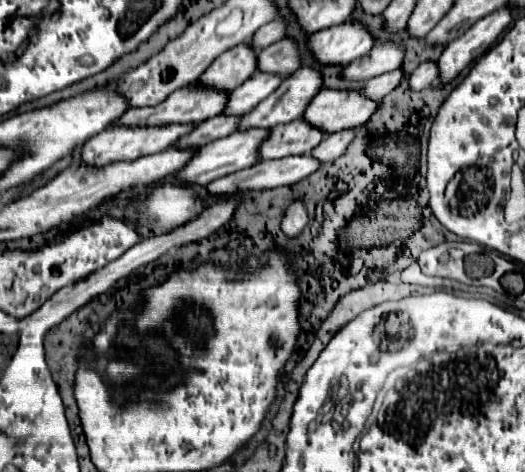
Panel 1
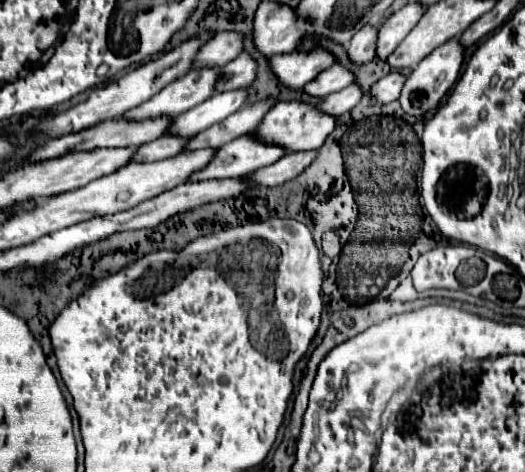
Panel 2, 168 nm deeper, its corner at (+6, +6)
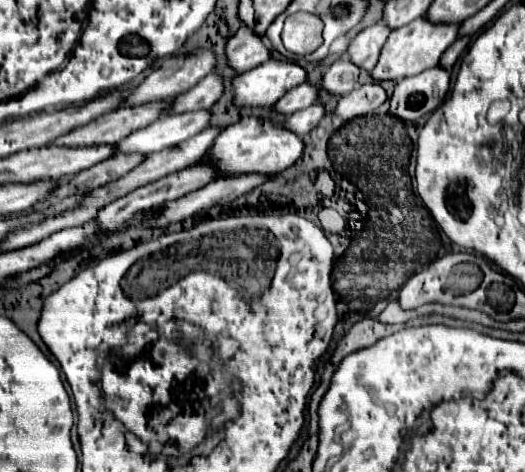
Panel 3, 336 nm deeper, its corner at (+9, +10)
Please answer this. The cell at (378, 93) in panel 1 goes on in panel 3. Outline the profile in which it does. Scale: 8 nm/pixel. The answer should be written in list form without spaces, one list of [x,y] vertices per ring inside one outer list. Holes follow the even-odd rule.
[[[312,104],[310,108],[292,114],[292,116],[284,122],[284,128],[290,130],[290,132],[294,132],[294,134],[300,134],[300,138],[302,138],[302,136],[306,136],[312,128],[316,128],[316,124],[320,122],[322,114],[324,114],[324,108],[322,108],[320,104]]]

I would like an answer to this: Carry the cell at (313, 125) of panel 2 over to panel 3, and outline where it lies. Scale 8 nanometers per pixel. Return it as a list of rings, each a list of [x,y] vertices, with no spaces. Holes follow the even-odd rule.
[[[242,118],[238,124],[232,124],[218,134],[212,148],[208,150],[208,162],[216,168],[218,178],[240,176],[250,172],[272,176],[292,166],[300,158],[302,150],[304,144],[296,134],[282,130],[280,126],[274,126],[272,122],[262,118]]]

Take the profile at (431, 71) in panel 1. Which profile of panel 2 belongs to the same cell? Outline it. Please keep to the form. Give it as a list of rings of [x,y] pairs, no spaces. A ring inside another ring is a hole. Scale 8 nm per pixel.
[[[391,72],[387,74],[385,78],[381,78],[373,88],[371,88],[371,94],[377,96],[377,100],[381,104],[387,104],[387,102],[393,102],[401,96],[401,86],[405,84],[407,76],[403,76],[401,72]]]

